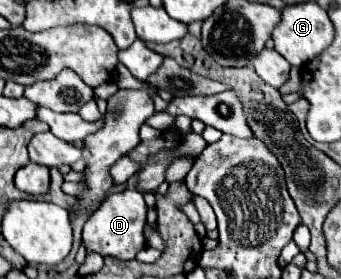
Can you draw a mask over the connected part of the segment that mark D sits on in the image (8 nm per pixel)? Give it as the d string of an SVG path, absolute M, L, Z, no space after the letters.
M124 189L122 193L110 195L102 205L88 217L82 229L82 239L88 251L96 251L102 257L112 255L118 259L134 259L136 253L146 245L144 241L146 225L146 203L138 189Z

